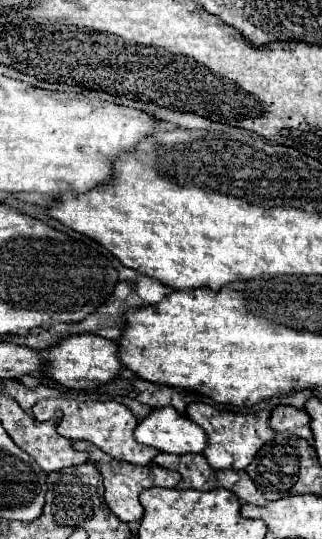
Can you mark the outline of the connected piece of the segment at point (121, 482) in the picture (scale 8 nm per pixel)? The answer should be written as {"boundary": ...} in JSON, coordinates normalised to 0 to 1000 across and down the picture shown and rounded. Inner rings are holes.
{"boundary":[[[320,846],[314,857],[295,861],[301,872],[320,872],[320,894],[326,894],[326,931],[345,942],[345,950],[376,961],[382,968],[419,968],[438,965],[444,954],[444,939],[432,935],[432,913],[444,905],[469,905],[469,902],[512,902],[512,905],[543,905],[562,891],[562,883],[543,872],[512,872],[494,868],[481,861],[457,861],[457,865],[413,865],[401,857],[376,857],[376,853],[351,853],[339,846]]]}

